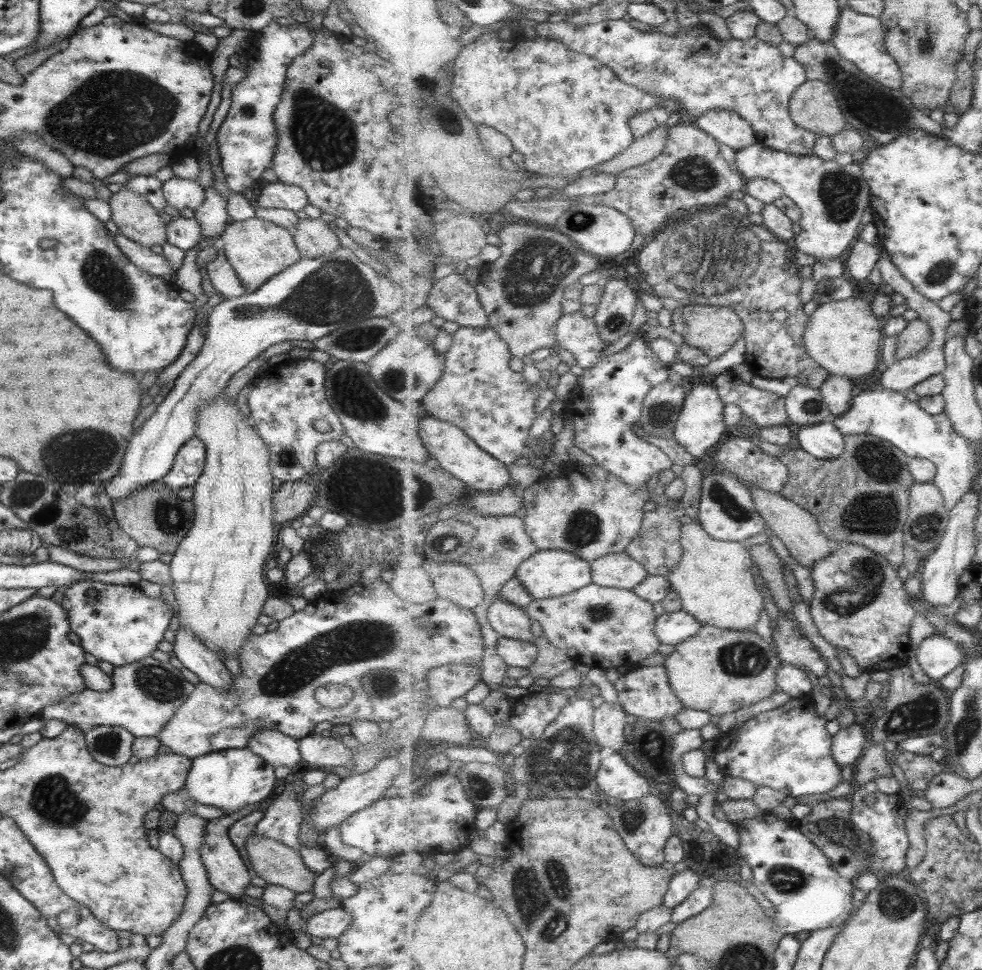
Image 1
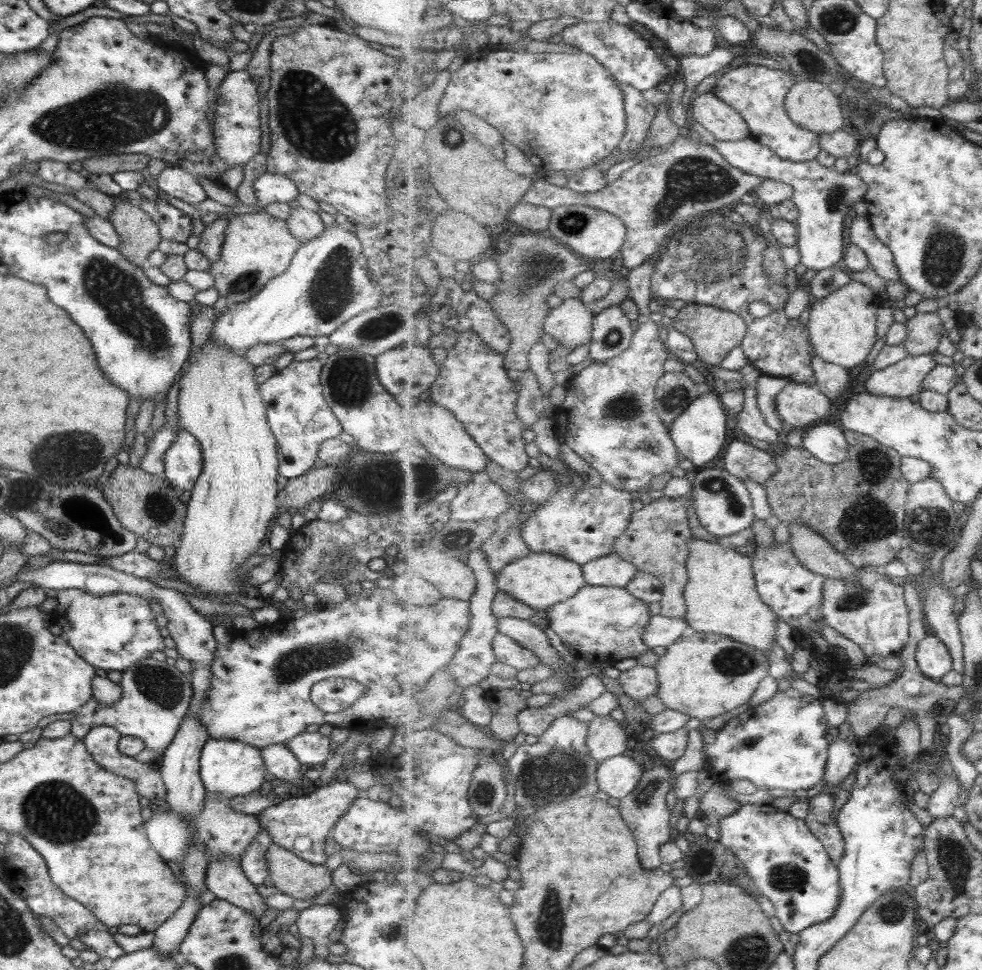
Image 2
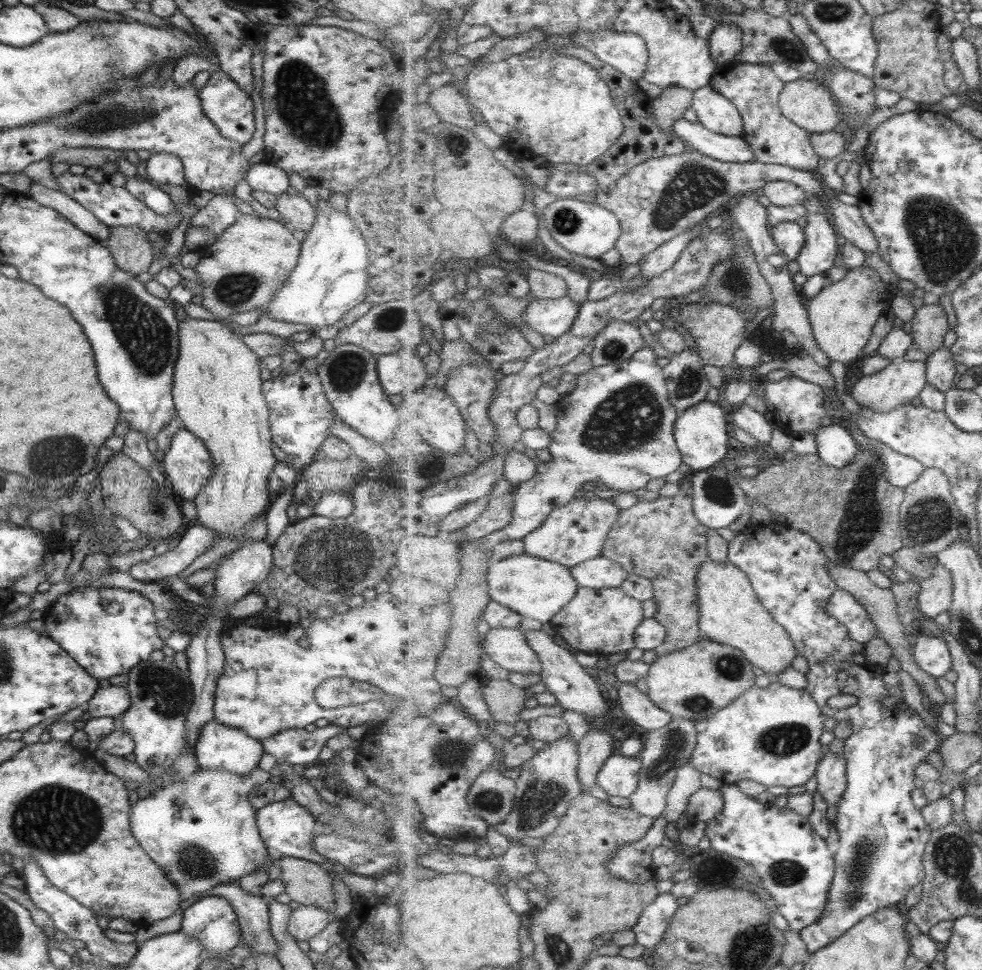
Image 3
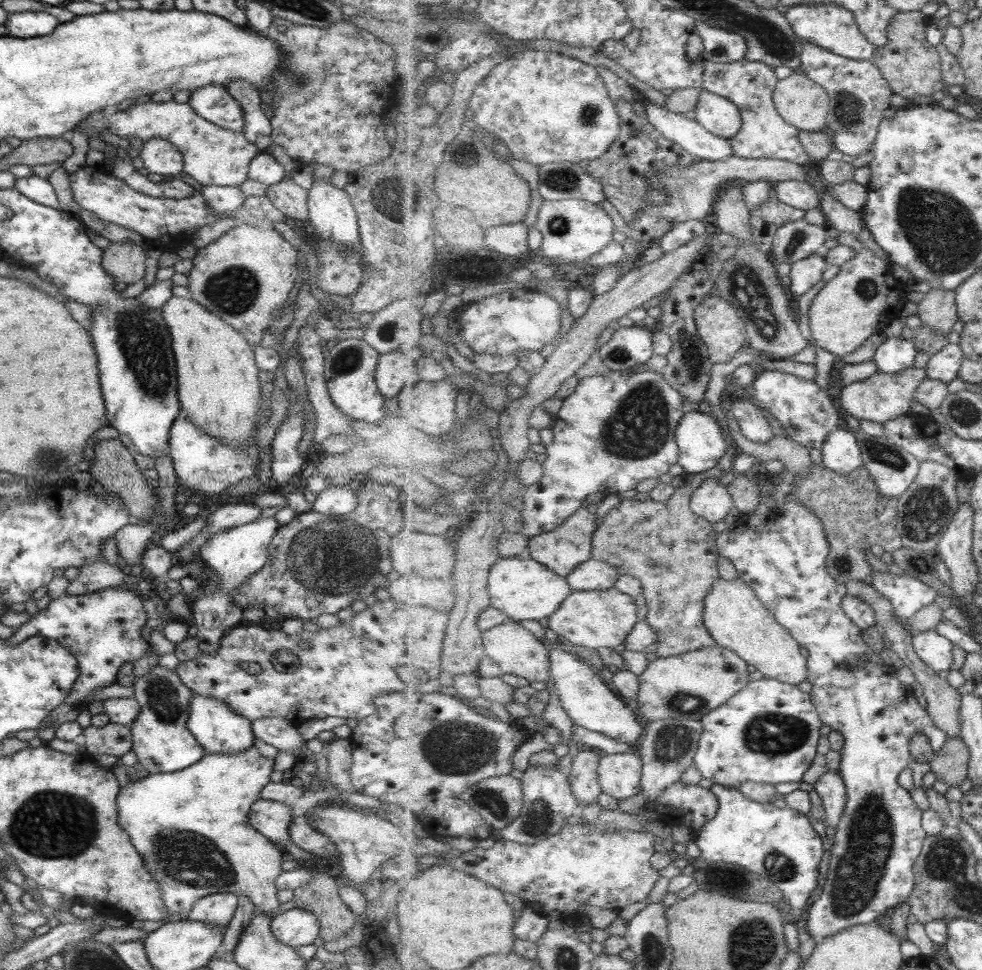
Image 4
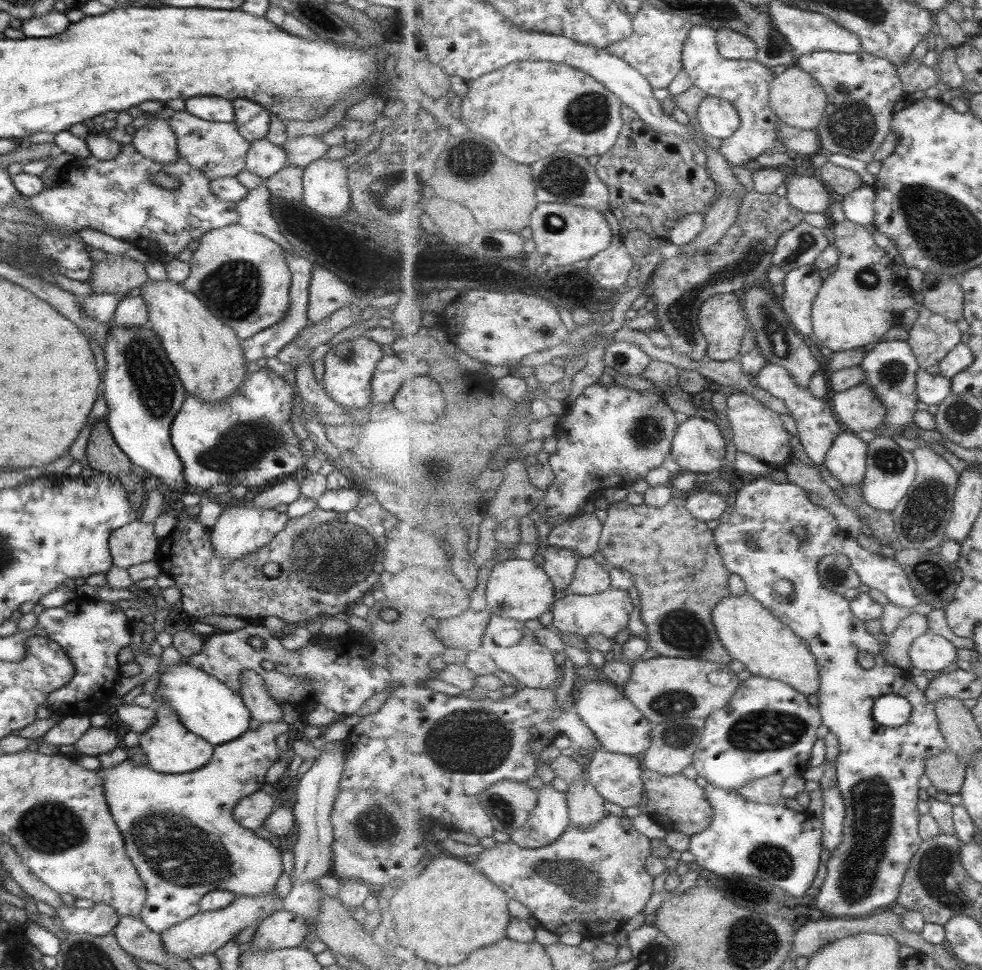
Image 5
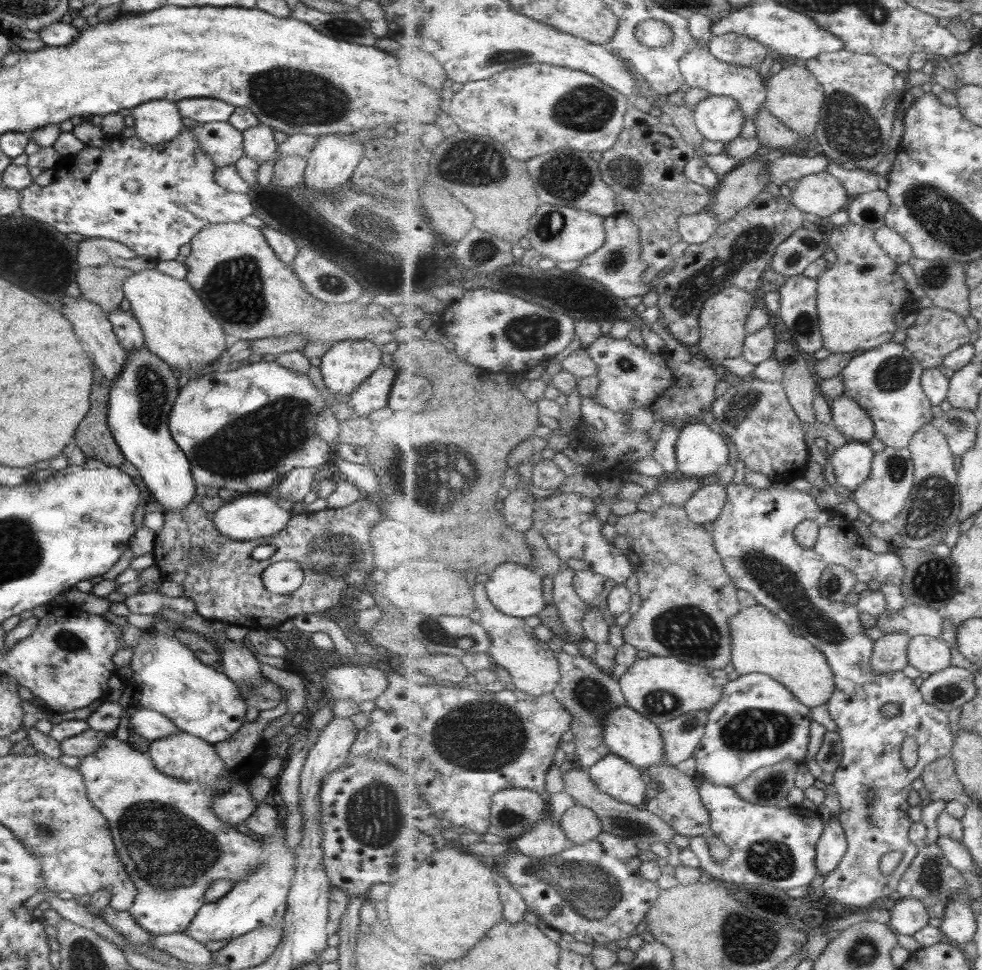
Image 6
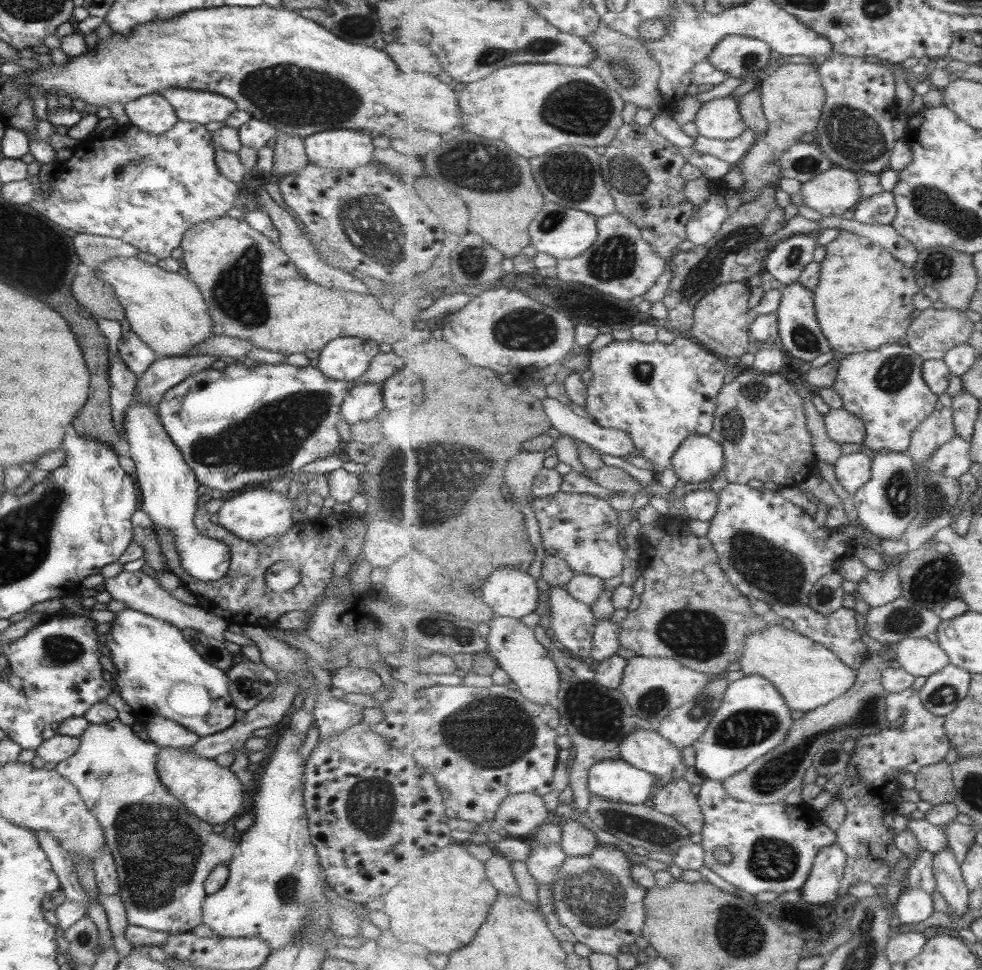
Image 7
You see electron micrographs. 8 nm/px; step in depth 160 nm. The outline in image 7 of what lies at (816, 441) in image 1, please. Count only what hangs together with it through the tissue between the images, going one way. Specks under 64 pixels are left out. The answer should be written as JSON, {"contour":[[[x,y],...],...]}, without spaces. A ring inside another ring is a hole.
{"contour":[[[863,449],[856,454],[841,456],[835,463],[836,479],[854,496],[872,478],[873,453]]]}

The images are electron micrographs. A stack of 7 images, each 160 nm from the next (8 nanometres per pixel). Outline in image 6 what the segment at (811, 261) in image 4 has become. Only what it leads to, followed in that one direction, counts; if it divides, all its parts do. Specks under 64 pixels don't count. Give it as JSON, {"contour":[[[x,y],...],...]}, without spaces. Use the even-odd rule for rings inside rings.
{"contour":[[[799,274],[786,278],[786,282],[780,287],[781,310],[780,318],[790,332],[791,340],[803,352],[813,354],[824,347],[822,329],[818,313],[818,279],[809,278],[805,274]]]}

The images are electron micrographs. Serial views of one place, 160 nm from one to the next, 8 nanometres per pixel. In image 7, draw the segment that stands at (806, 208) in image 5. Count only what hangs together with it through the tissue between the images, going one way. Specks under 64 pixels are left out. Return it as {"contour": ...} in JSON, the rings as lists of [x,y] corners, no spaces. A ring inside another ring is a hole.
{"contour":[[[839,166],[802,183],[800,193],[804,206],[813,208],[822,216],[841,216],[863,199],[856,172]]]}

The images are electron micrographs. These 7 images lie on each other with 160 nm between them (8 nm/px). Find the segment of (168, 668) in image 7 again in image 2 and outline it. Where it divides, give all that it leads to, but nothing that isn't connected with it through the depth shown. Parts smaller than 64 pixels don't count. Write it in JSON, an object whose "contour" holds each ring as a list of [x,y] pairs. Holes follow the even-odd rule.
{"contour":[[[208,738],[201,747],[198,765],[198,773],[206,792],[223,793],[230,798],[243,796],[259,789],[266,772],[258,748],[229,739]]]}

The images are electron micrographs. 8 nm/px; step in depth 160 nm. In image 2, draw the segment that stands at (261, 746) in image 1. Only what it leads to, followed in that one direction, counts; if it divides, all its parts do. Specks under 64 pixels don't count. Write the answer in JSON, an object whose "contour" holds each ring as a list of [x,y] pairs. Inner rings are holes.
{"contour":[[[275,743],[259,748],[265,770],[272,778],[283,780],[287,786],[302,786],[299,768],[301,763],[288,751],[284,743]]]}

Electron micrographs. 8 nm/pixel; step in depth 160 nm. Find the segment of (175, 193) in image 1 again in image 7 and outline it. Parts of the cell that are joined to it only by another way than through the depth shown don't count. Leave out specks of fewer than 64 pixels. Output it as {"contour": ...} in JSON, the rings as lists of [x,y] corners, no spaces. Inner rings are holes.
{"contour":[[[159,94],[139,96],[126,101],[122,107],[128,124],[152,135],[167,132],[178,121],[172,106]]]}

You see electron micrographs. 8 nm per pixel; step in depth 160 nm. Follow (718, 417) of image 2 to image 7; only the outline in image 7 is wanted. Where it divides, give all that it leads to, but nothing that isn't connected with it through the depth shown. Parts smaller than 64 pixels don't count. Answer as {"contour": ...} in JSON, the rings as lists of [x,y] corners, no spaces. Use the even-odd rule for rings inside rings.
{"contour":[[[694,435],[683,441],[672,459],[680,483],[711,482],[723,473],[726,450],[710,436]]]}

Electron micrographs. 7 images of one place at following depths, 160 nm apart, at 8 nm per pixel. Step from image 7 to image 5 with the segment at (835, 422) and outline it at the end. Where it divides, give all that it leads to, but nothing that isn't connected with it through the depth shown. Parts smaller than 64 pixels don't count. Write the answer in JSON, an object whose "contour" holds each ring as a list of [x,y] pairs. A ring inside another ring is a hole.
{"contour":[[[868,383],[831,393],[830,399],[839,420],[855,435],[863,430],[873,432],[884,424],[888,411],[886,404]]]}

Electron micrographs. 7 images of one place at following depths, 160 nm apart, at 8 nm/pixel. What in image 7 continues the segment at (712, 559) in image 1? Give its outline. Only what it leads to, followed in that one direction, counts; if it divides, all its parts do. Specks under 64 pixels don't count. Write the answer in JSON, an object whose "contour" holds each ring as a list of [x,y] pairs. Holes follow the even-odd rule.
{"contour":[[[776,617],[768,620],[767,628],[752,630],[748,634],[745,650],[739,658],[743,675],[767,677],[782,692],[791,709],[805,714],[833,702],[854,687],[858,672],[826,645],[803,636],[793,628],[785,628]]]}

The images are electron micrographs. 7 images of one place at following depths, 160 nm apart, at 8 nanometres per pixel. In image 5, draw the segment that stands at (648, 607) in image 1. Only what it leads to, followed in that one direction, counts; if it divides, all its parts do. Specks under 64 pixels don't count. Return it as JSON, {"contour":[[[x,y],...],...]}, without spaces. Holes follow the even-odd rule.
{"contour":[[[611,587],[599,594],[579,595],[575,593],[559,595],[552,608],[554,630],[577,633],[584,638],[599,633],[613,641],[613,638],[627,628],[629,616],[633,612],[633,602],[627,591]]]}

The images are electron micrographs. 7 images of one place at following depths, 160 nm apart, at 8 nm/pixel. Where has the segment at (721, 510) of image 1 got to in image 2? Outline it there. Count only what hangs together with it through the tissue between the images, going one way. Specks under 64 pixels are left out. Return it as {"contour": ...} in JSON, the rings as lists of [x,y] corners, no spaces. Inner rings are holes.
{"contour":[[[705,469],[691,476],[695,492],[695,510],[701,524],[716,537],[731,536],[745,528],[752,528],[758,520],[754,503],[746,484],[727,470]]]}

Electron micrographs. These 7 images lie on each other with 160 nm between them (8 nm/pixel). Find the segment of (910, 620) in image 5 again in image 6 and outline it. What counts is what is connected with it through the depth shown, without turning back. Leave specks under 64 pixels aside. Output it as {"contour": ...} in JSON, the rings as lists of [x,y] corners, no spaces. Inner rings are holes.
{"contour":[[[887,632],[874,644],[874,654],[871,659],[872,668],[878,674],[896,674],[907,664],[908,646],[913,636],[906,632]]]}

